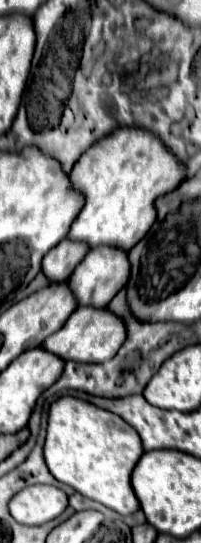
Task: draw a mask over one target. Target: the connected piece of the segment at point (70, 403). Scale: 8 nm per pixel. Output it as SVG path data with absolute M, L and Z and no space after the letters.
M60 397L50 405L44 461L54 479L72 487L76 493L98 501L120 515L132 515L140 503L130 485L130 473L142 455L136 431L118 415L98 409L74 397Z

